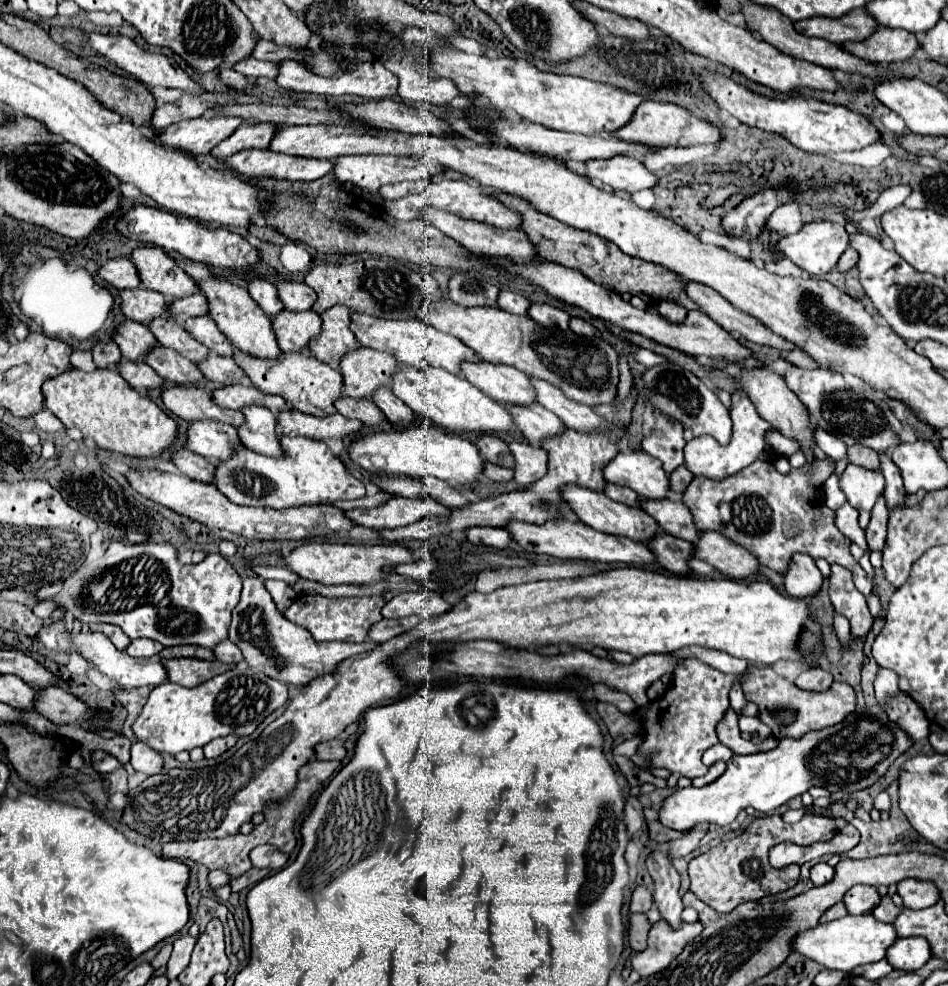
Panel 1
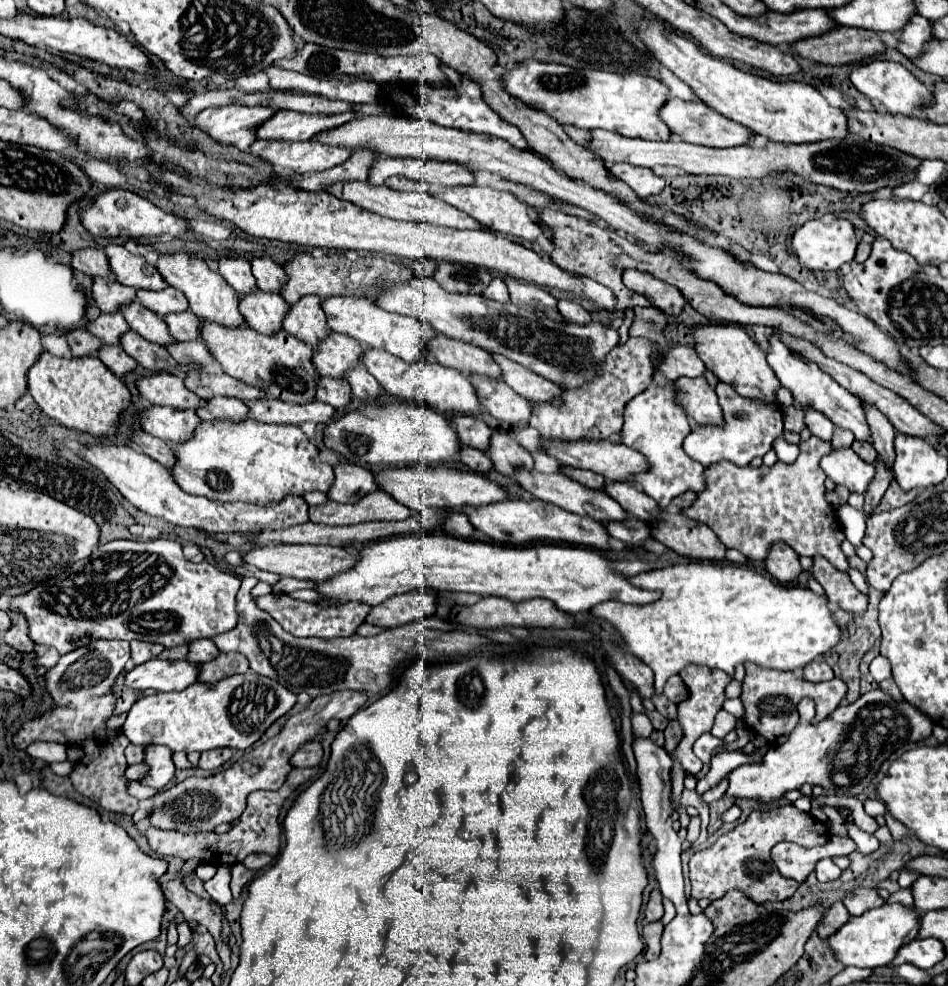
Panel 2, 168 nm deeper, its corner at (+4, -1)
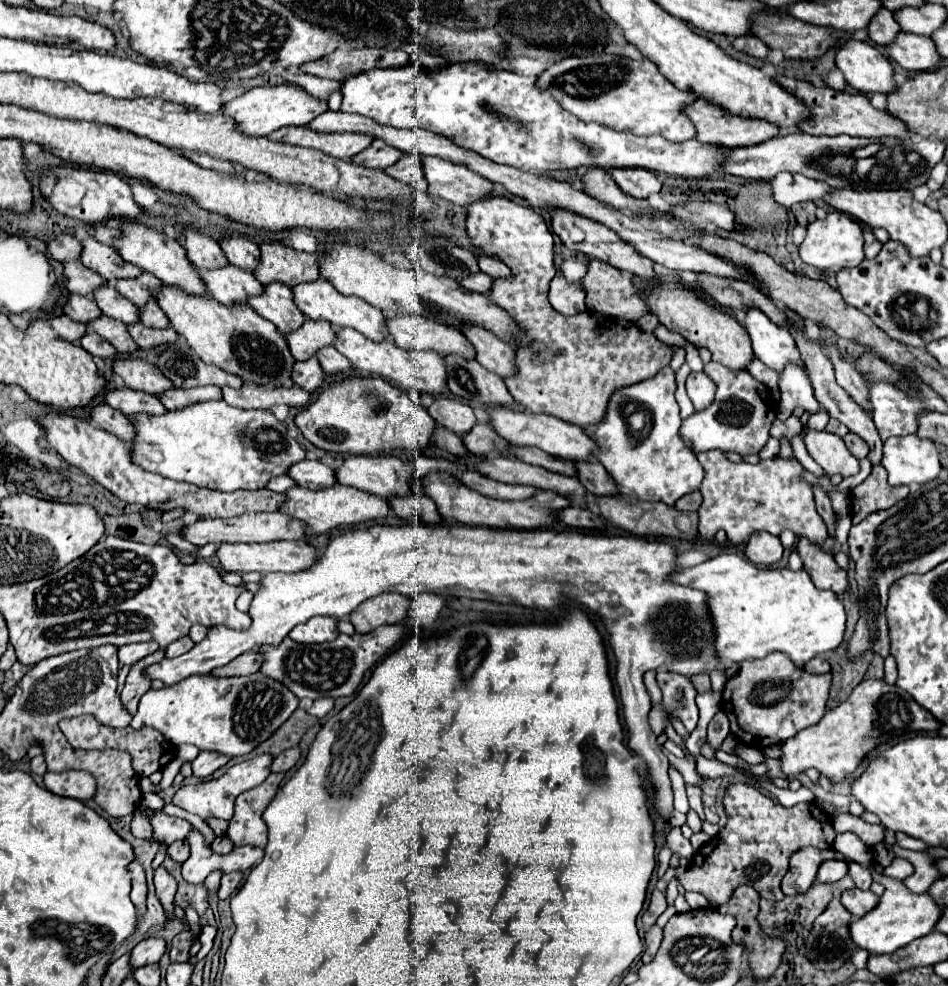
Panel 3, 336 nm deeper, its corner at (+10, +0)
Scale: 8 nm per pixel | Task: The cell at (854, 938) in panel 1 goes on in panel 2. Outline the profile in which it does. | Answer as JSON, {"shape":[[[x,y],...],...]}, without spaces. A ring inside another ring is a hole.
{"shape":[[[885,903],[877,909],[865,911],[859,917],[851,917],[847,921],[847,925],[843,925],[833,937],[827,939],[827,943],[835,951],[835,957],[843,965],[871,967],[871,969],[873,967],[883,967],[883,965],[893,961],[899,947],[917,939],[919,919],[921,919],[921,913],[915,907],[909,909],[901,903]]]}

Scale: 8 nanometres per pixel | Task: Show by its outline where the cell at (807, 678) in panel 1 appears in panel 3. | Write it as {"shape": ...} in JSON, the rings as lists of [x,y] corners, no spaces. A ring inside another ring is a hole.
{"shape":[[[817,656],[813,660],[809,660],[805,666],[803,666],[805,672],[809,674],[827,674],[829,672],[829,662],[823,658],[823,656]]]}

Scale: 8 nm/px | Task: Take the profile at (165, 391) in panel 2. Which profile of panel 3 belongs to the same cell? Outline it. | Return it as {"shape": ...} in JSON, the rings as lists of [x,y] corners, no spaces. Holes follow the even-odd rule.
{"shape":[[[133,358],[115,360],[113,370],[117,376],[123,378],[125,386],[131,390],[141,390],[153,396],[161,396],[163,392],[173,388],[169,378],[165,378],[157,366],[145,360],[133,360]]]}

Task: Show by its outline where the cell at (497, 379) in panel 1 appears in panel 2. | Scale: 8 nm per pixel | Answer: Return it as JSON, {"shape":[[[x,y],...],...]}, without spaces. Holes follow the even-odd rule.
{"shape":[[[437,333],[437,337],[427,341],[427,353],[431,353],[437,363],[453,367],[465,375],[483,373],[487,377],[501,377],[499,365],[493,361],[493,357],[485,349],[475,347],[471,343],[455,341]]]}

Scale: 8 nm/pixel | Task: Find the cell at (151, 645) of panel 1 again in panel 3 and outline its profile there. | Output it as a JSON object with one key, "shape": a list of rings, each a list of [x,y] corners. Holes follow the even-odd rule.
{"shape":[[[139,642],[139,644],[127,644],[119,648],[119,662],[133,666],[135,662],[139,662],[141,658],[153,654],[159,646],[155,642]]]}

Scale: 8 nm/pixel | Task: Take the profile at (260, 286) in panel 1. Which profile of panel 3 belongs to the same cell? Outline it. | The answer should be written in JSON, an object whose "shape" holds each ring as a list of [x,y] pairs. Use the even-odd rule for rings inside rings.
{"shape":[[[197,230],[185,232],[183,246],[187,250],[189,260],[197,266],[197,270],[215,270],[215,268],[229,266],[229,260],[225,258],[221,246],[213,238],[209,238]]]}

